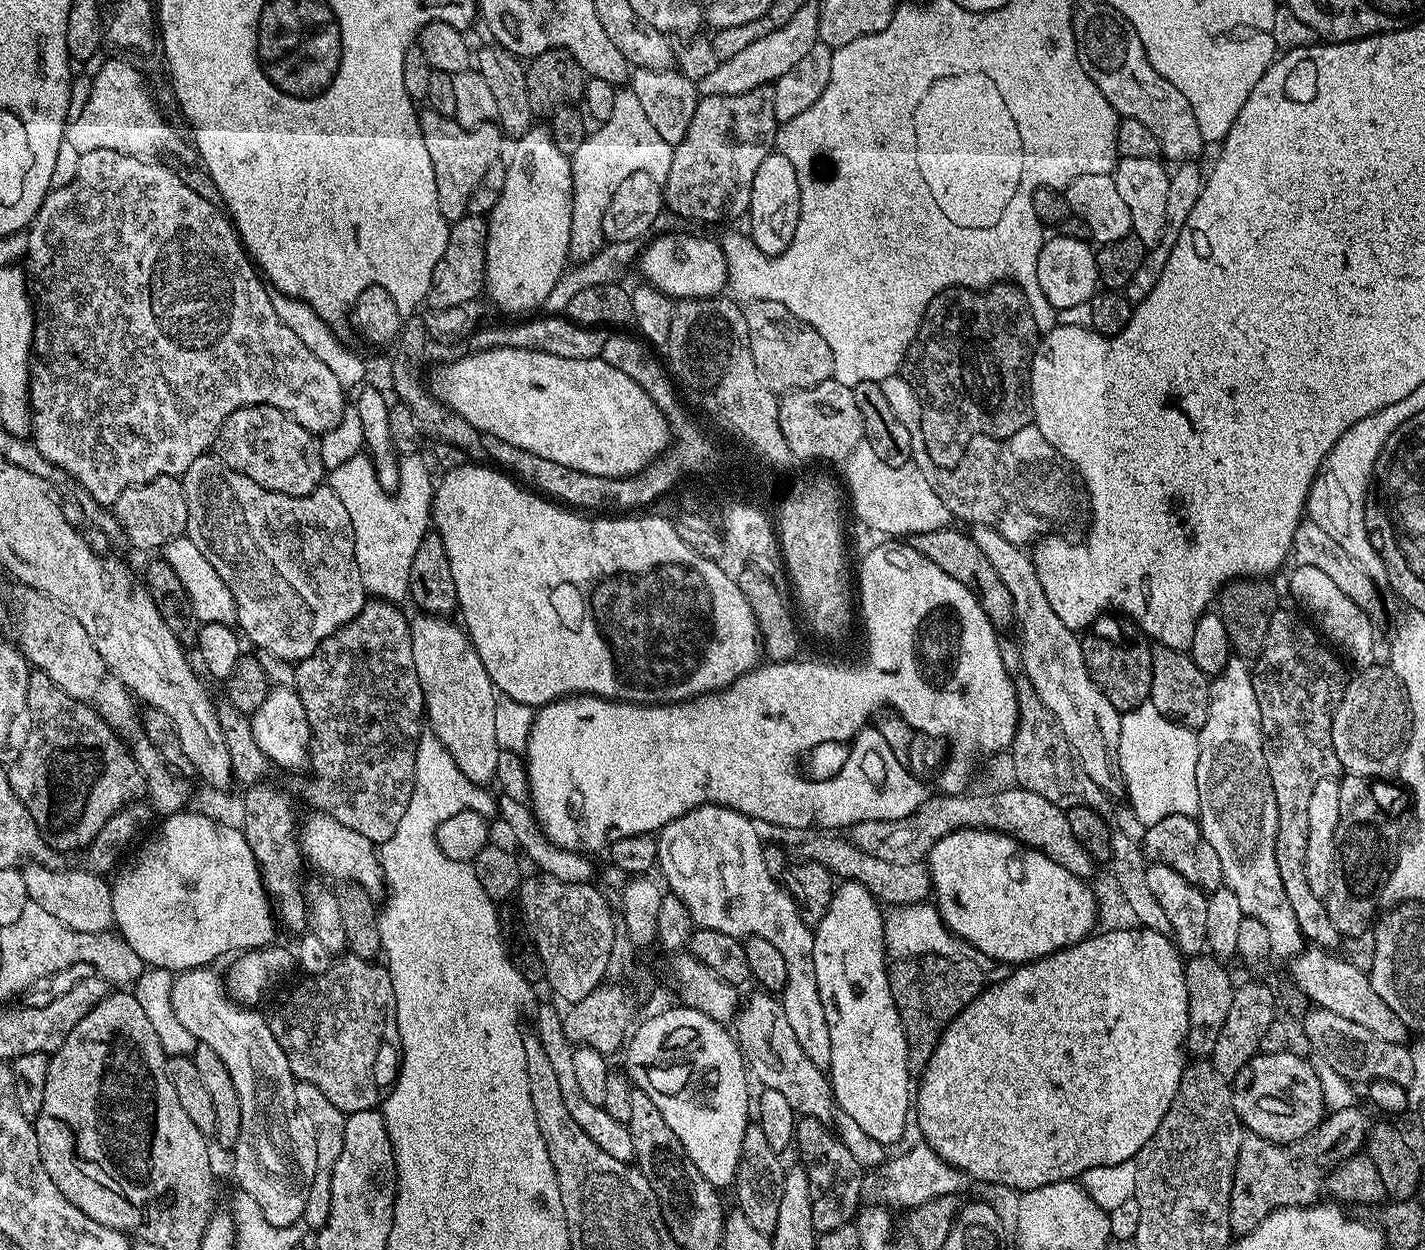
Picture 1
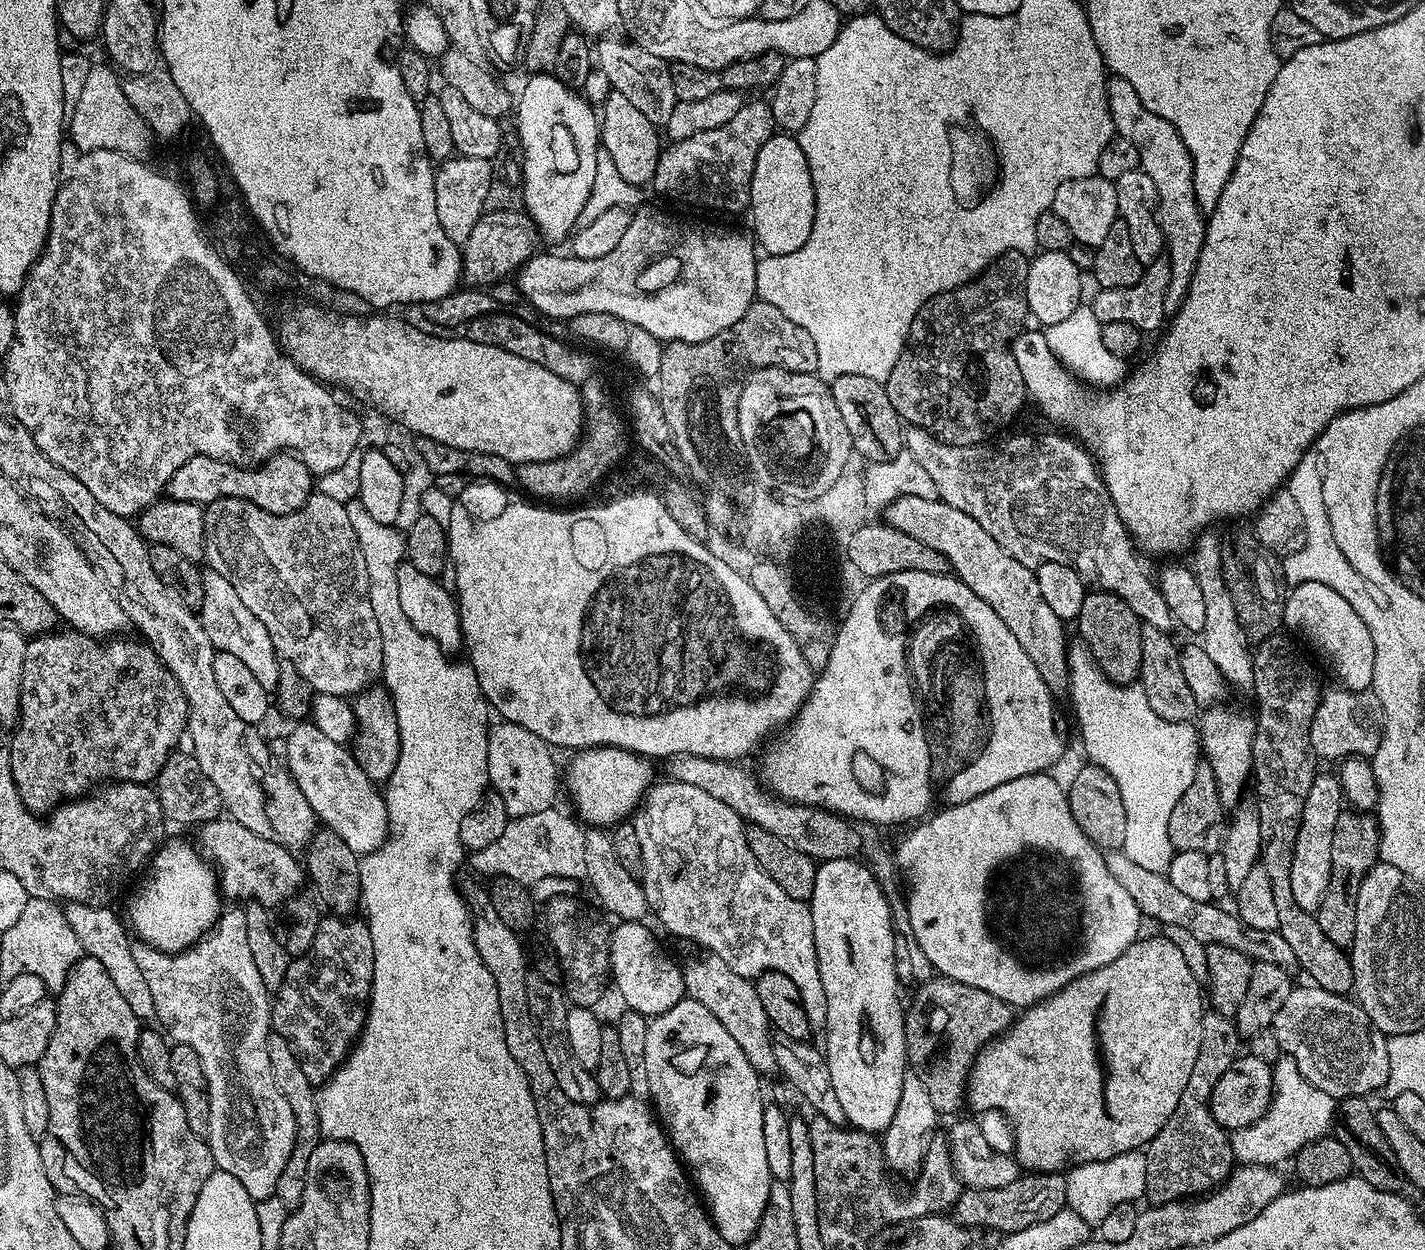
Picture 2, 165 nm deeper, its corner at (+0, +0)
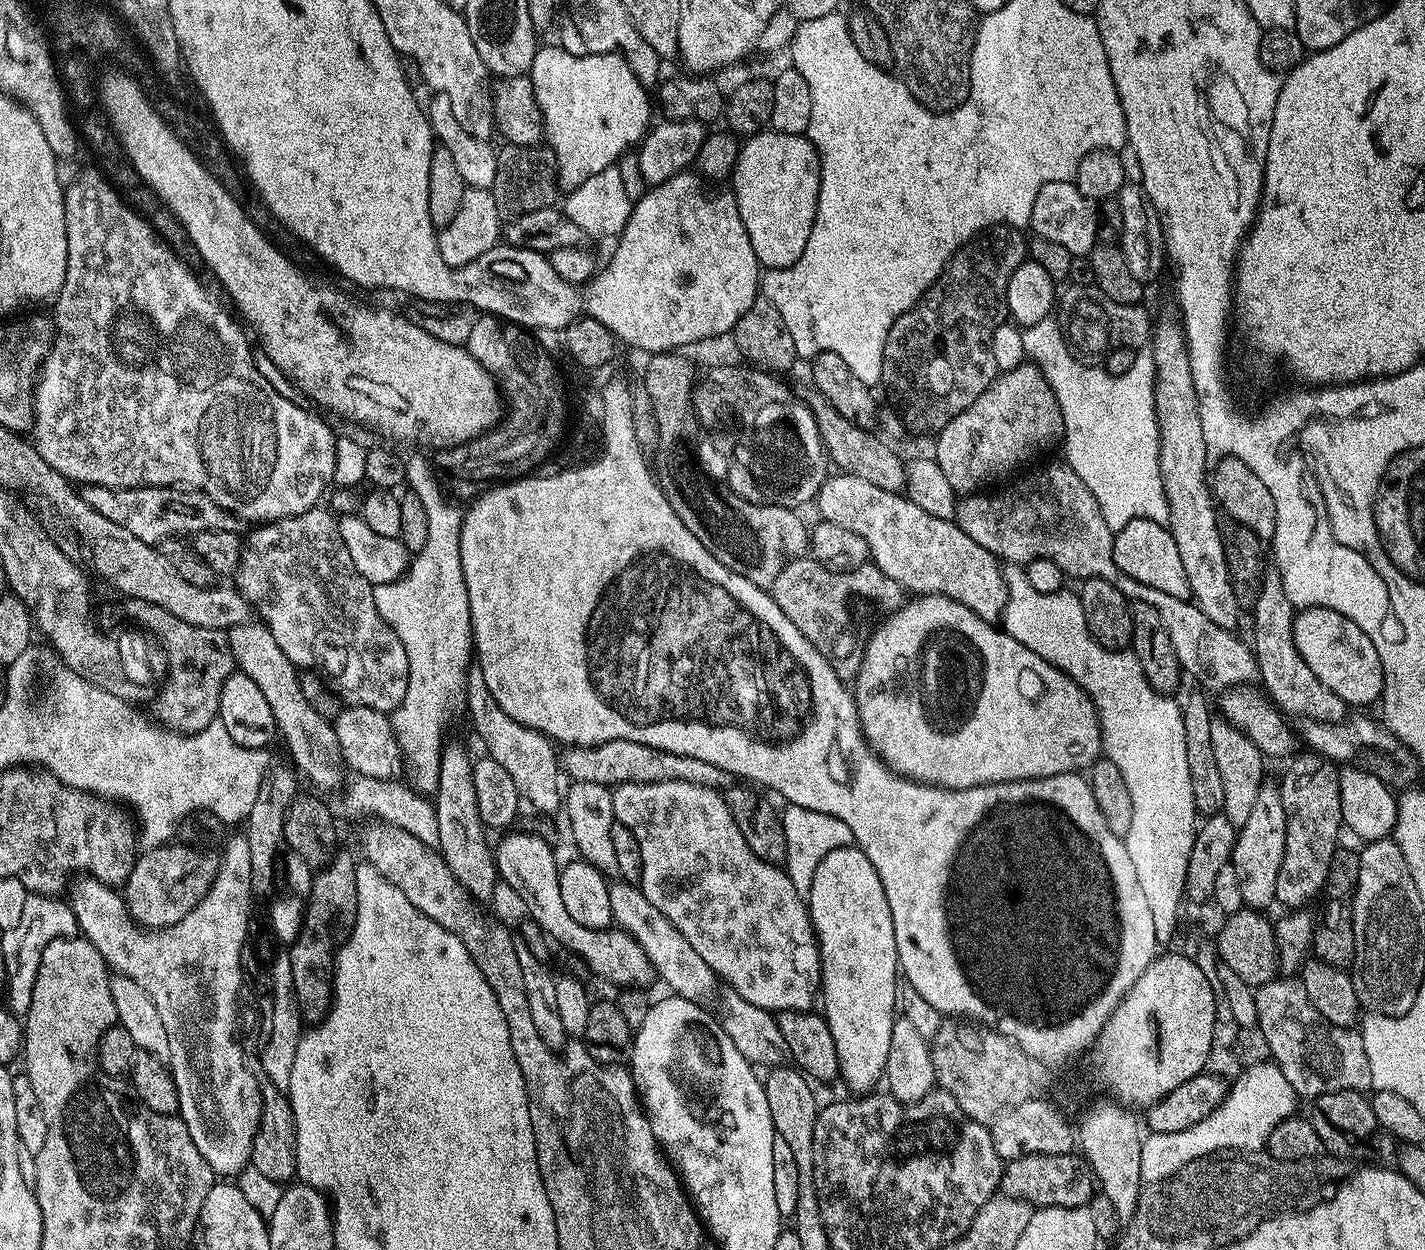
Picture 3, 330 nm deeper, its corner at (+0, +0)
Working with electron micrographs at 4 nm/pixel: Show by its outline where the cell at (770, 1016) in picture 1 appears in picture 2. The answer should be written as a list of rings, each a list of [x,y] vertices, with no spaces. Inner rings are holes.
[[[711,954],[700,955],[704,956],[696,956],[689,964],[683,965],[687,999],[706,1006],[706,1010],[710,1010],[710,1014],[714,1014],[714,1018],[718,1018],[718,1022],[726,1026],[727,1032],[734,1037],[734,1042],[742,1046],[742,1054],[750,1058],[750,1066],[754,1066],[756,1072],[775,1073],[777,1067],[772,1045],[774,1032],[766,1018],[766,1010],[762,1010],[762,1001],[756,993],[755,983],[743,971],[740,973],[740,970],[726,966],[722,958]]]

